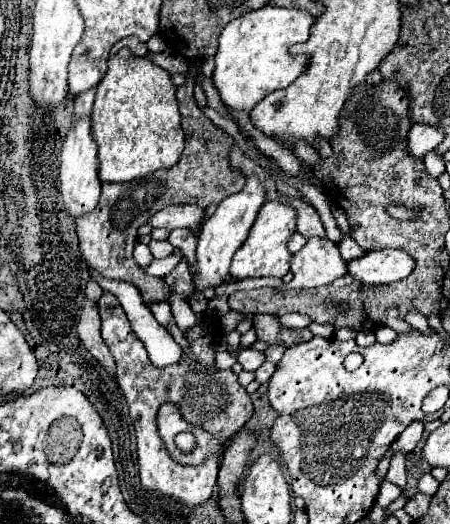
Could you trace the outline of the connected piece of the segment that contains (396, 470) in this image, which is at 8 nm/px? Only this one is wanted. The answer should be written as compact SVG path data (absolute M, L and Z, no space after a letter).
M396 453L396 455L393 455L386 475L386 479L398 485L399 488L402 488L402 491L407 484L405 460L405 453Z

